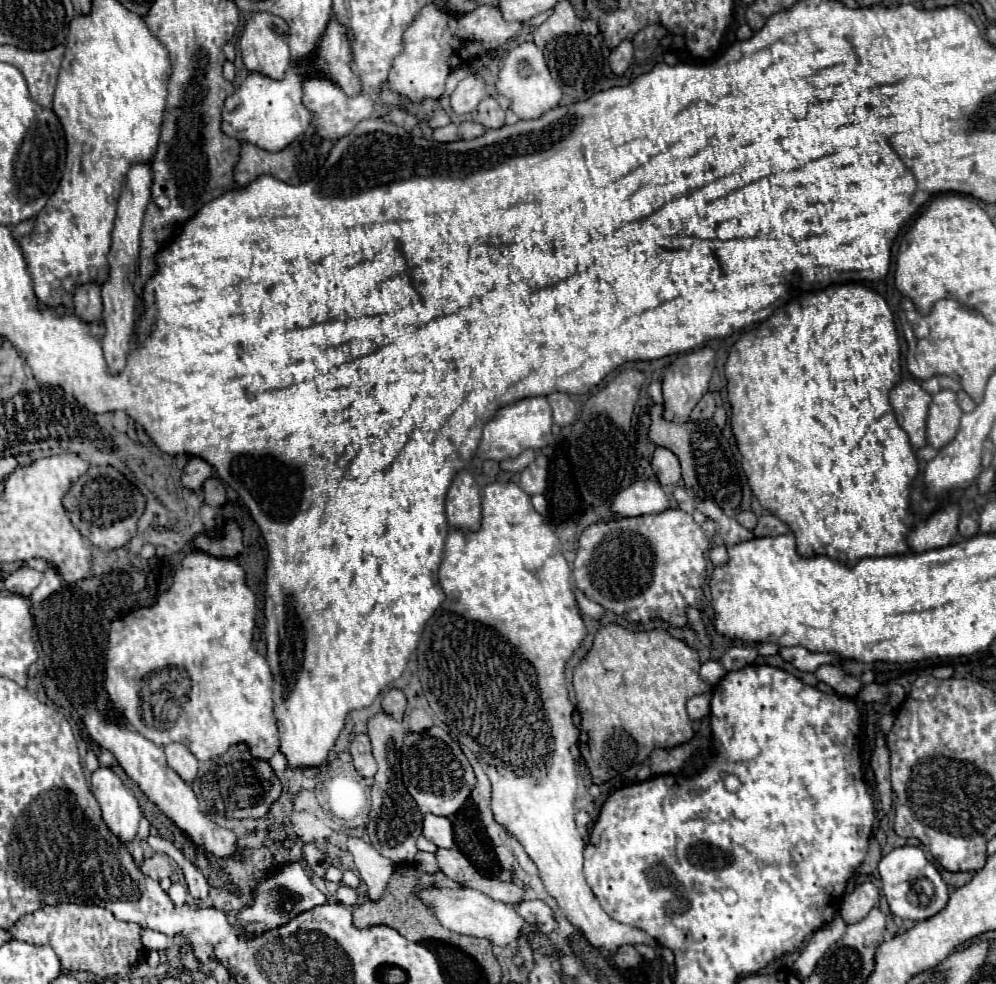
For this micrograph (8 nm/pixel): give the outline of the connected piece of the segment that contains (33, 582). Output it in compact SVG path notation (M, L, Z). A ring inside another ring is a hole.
M22 566L18 568L16 572L12 572L6 580L4 580L4 586L14 592L14 594L22 594L22 596L30 596L32 590L40 584L42 580L42 572L30 568L30 566Z

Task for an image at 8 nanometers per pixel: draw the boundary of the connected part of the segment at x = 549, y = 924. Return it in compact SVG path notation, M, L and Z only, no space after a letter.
M524 900L516 908L518 908L520 916L526 918L526 926L522 930L524 934L528 934L527 932L532 928L538 928L540 932L548 934L550 930L554 930L558 926L550 906L546 902L542 902L542 900Z

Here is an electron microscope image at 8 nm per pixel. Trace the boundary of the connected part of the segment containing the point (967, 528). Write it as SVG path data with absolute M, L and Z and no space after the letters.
M962 516L960 518L960 524L958 524L958 532L964 536L964 538L970 538L978 532L978 522L972 520L970 516Z

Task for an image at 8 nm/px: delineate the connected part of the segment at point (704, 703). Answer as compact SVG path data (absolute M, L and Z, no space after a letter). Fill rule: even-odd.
M698 694L688 700L688 716L692 720L700 720L702 716L710 714L710 698L712 694Z

